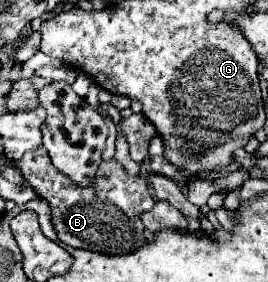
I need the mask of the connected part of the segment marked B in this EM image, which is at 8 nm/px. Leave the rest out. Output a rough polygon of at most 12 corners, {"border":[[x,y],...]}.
{"border":[[44,147],[16,165],[48,201],[62,243],[128,255],[154,199],[112,159],[92,189],[56,173]]}

